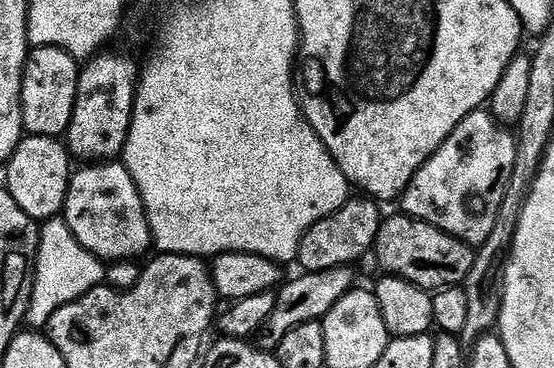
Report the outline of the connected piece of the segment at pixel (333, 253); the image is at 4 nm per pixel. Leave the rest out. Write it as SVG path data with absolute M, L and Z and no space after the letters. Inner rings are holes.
M355 199L348 200L347 204L343 205L342 208L338 209L336 213L333 215L329 215L325 219L321 219L316 223L313 228L308 231L305 236L299 240L299 256L297 258L298 264L303 264L302 267L308 273L320 273L321 271L325 271L326 269L332 269L333 267L337 267L338 265L350 265L354 266L356 264L355 261L359 261L362 259L366 253L370 254L375 247L375 240L377 239L377 235L379 234L379 228L383 226L383 222L385 220L384 214L379 214L380 206L376 204L374 200L371 199L362 199L363 201L355 201Z

